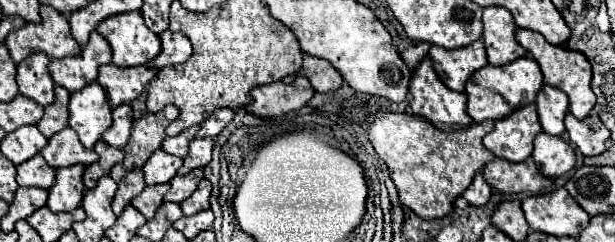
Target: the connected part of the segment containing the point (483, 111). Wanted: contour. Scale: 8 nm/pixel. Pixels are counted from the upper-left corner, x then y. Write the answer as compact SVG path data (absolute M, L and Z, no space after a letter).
M523 56L511 64L505 64L505 66L487 64L483 70L477 70L467 80L467 86L465 86L467 114L473 118L473 122L499 120L507 114L511 114L513 110L531 104L541 86L543 86L543 76L541 76L539 64L533 58Z

